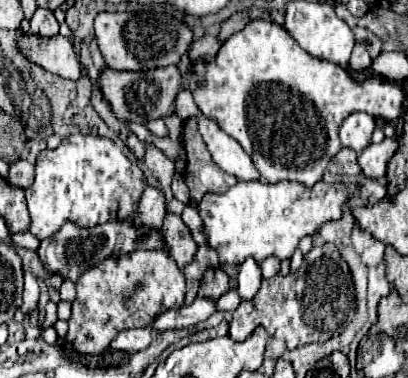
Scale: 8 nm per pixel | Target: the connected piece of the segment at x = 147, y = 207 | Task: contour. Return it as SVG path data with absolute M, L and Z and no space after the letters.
M146 187L146 191L142 193L142 199L138 203L138 211L132 217L132 223L160 229L162 221L164 221L164 215L166 215L164 193L160 189Z

